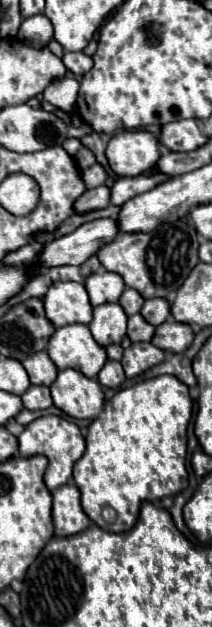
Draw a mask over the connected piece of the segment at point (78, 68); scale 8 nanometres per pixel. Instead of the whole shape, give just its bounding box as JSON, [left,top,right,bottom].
[62,52,92,78]

